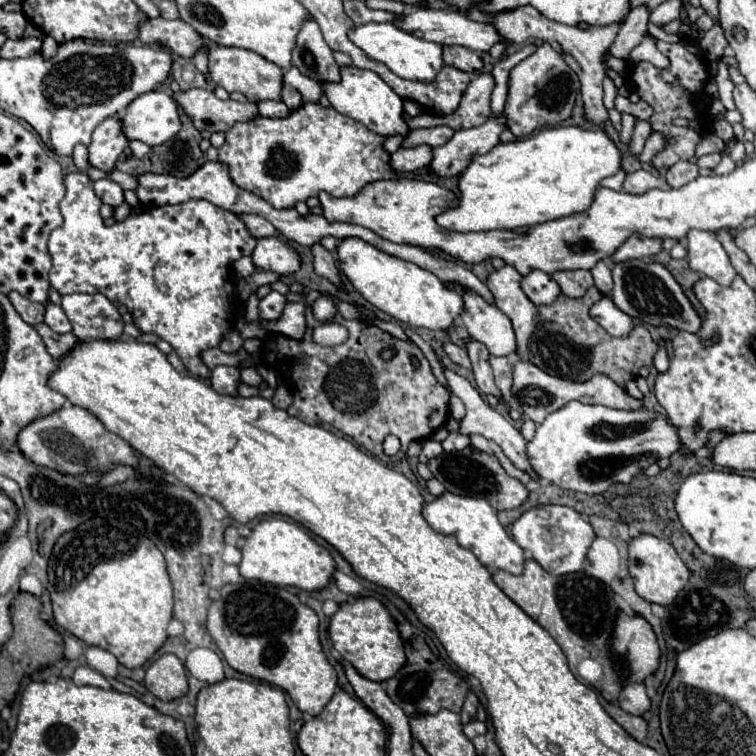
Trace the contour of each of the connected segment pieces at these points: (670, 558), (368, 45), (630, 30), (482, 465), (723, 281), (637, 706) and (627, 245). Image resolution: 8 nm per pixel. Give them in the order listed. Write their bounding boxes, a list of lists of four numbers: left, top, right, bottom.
[[629,534,689,604],[349,24,443,82],[609,6,649,60],[427,448,527,510],[687,230,735,286],[619,684,651,716],[611,236,661,264]]

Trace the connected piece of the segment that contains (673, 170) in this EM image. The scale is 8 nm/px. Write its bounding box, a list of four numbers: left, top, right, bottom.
[665,160,699,188]

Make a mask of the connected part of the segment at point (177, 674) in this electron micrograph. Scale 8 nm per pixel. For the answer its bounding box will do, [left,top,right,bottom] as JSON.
[145,654,187,702]

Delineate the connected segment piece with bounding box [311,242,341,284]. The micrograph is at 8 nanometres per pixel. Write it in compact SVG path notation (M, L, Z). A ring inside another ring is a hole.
M319 242L311 246L311 252L313 252L313 258L315 258L315 272L317 272L319 276L325 276L325 278L331 280L333 284L341 284L335 256L333 256L327 248L323 248Z

